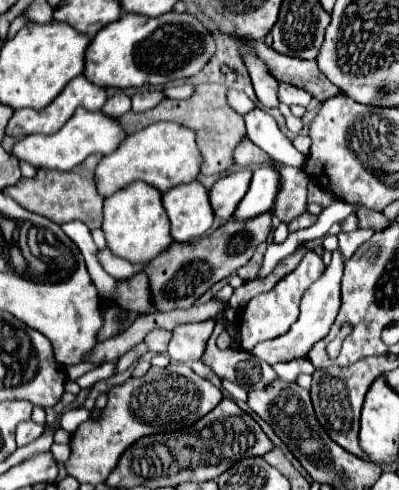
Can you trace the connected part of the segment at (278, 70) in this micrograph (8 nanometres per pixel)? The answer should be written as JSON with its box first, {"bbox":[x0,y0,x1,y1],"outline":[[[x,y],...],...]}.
{"bbox":[237,40,341,102],"outline":[[[237,40],[237,44],[241,50],[255,48],[257,54],[267,62],[269,72],[279,82],[291,82],[295,86],[301,86],[319,102],[341,94],[341,90],[319,72],[315,60],[299,60],[299,58],[277,54],[275,50],[267,48],[263,42],[239,42]]]}

